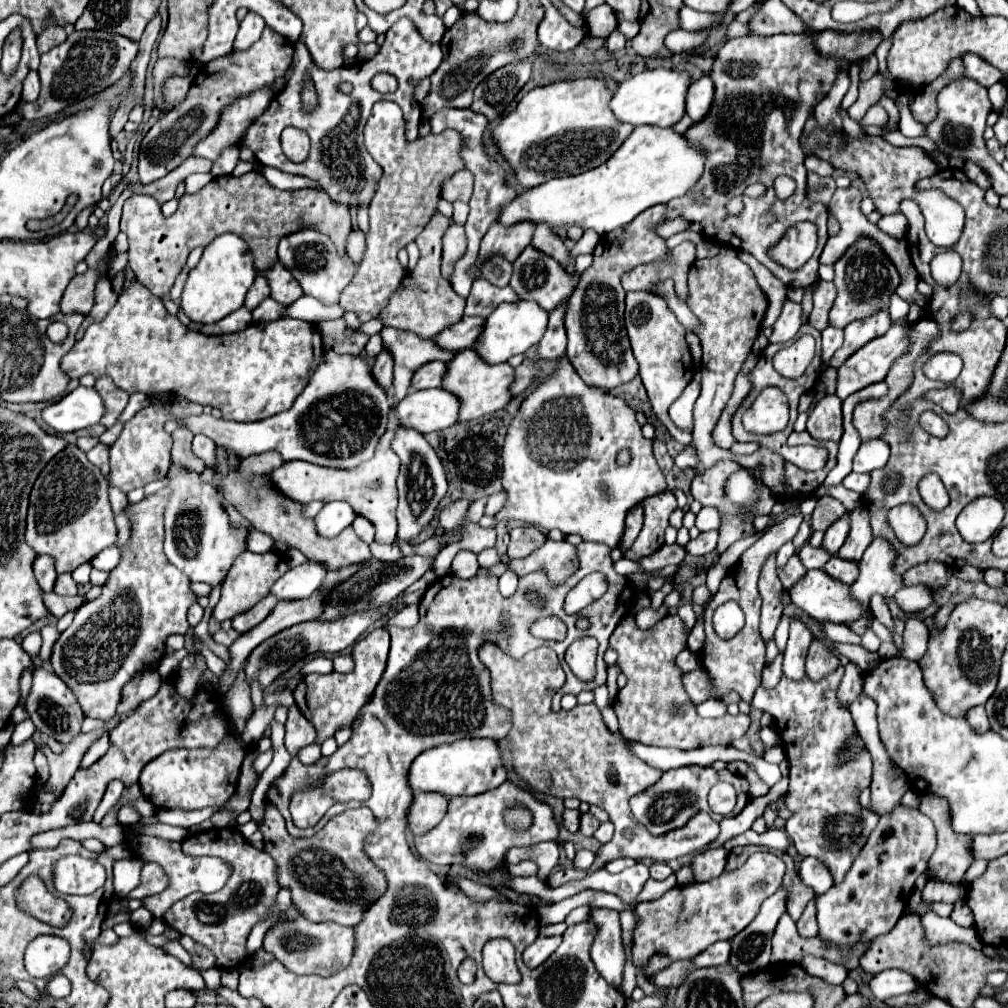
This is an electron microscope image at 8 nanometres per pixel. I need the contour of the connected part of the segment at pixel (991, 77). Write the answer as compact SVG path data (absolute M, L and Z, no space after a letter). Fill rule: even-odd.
M974 54L964 56L964 78L976 80L976 82L980 82L982 86L1000 82L1000 74L996 72L996 68L990 66L988 62L984 62L982 58L974 56Z

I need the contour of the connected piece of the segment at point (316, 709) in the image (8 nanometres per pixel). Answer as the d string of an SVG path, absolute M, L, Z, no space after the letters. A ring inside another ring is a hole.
M376 628L366 638L354 644L352 658L354 658L354 670L348 674L330 672L330 674L308 674L300 686L294 690L294 700L300 712L314 724L316 728L316 744L322 744L326 738L334 736L340 726L350 726L360 708L372 698L374 686L380 682L384 670L386 670L386 658L390 648L390 634L388 630Z

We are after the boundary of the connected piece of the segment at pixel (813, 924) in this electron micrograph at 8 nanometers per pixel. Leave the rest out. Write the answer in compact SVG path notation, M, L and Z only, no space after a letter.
M812 898L802 914L802 918L798 920L798 932L804 938L816 936L818 934L818 922L816 922L816 898Z

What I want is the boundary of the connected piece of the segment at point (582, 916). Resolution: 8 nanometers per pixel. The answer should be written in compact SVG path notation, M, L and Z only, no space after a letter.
M581 906L578 908L575 908L570 912L570 914L566 917L566 924L568 926L574 926L578 924L579 922L588 920L588 916L590 916L590 908L591 906Z

